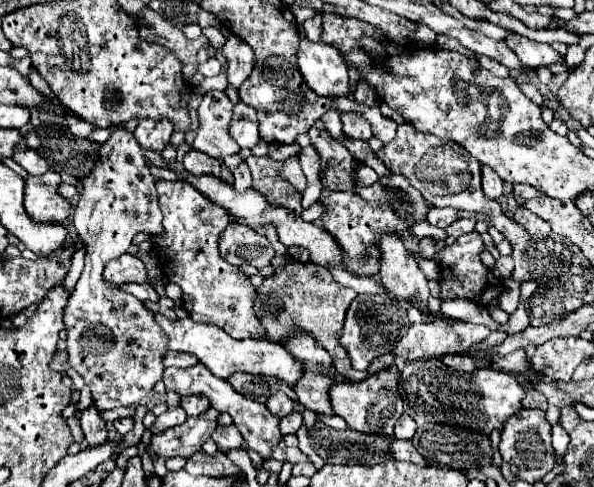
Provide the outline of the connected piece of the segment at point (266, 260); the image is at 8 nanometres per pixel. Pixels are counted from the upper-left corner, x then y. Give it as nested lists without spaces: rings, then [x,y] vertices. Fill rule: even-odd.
[[[232,223],[220,237],[220,255],[236,267],[254,265],[262,269],[270,265],[276,251],[264,235],[258,235],[248,225]]]

